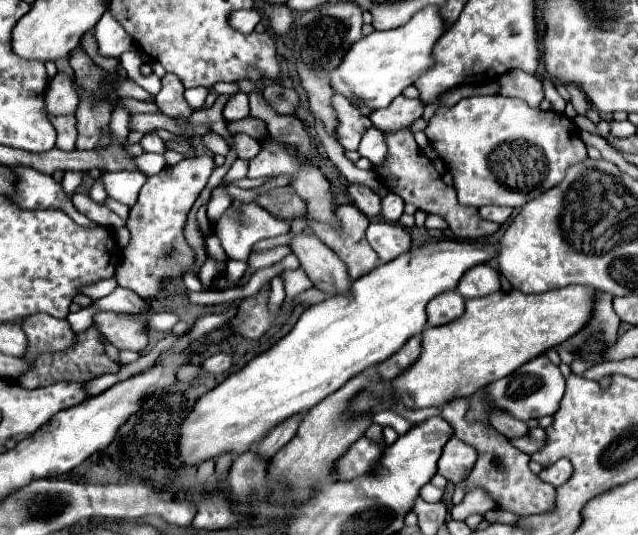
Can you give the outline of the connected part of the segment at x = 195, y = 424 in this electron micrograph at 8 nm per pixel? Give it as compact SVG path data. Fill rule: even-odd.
M458 240L430 242L422 248L414 248L412 252L398 256L394 262L376 266L372 272L354 280L348 294L338 294L326 298L320 304L308 306L294 324L294 328L284 338L280 338L274 346L254 356L244 368L232 372L216 388L212 388L210 392L202 394L202 398L196 400L194 408L188 412L190 416L186 416L178 426L176 458L182 464L196 466L200 462L218 458L228 452L232 454L248 452L254 442L260 442L262 436L270 432L270 428L278 426L290 416L306 414L314 404L322 402L328 394L342 388L348 380L398 352L398 348L402 348L402 344L410 336L422 334L426 326L426 304L440 292L454 290L458 280L468 268L488 262L492 256L494 246L480 242L458 242Z

